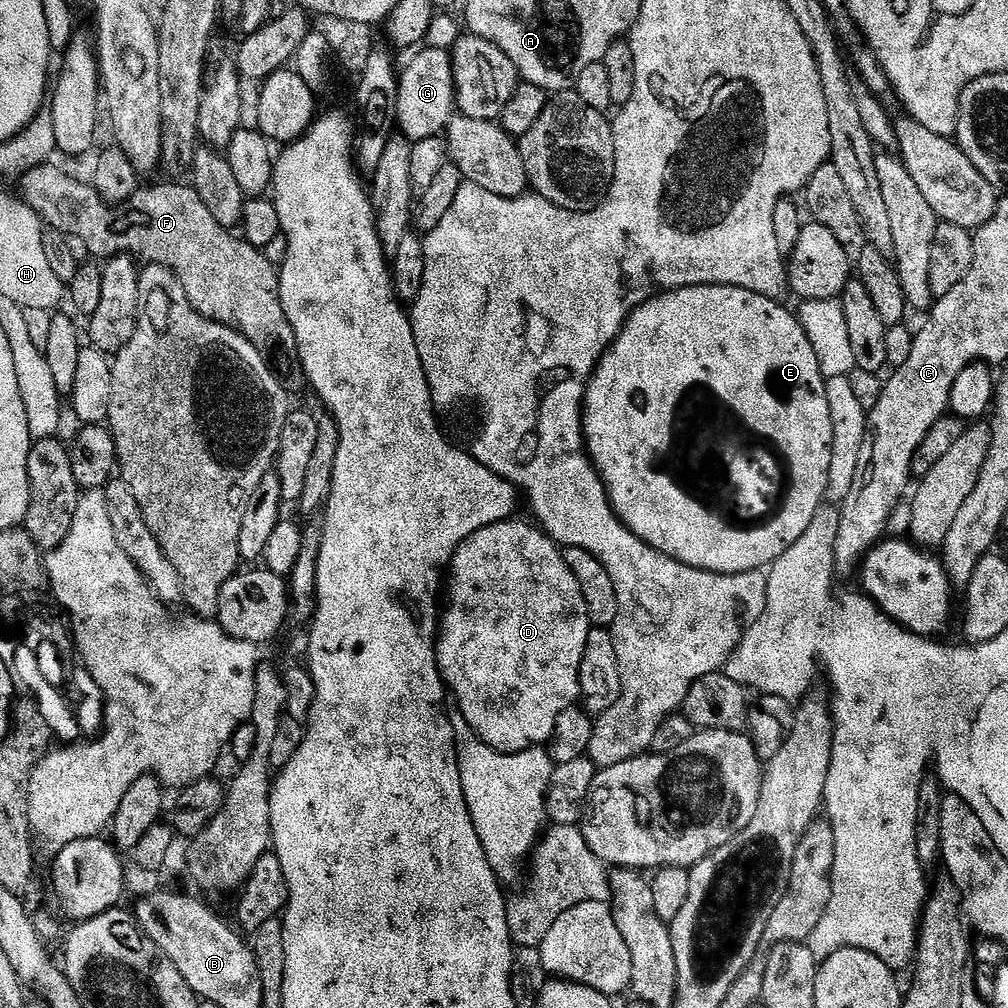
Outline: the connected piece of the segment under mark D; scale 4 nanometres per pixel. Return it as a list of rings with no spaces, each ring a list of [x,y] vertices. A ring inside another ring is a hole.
[[[520,518],[503,520],[501,524],[491,524],[474,533],[464,541],[452,555],[452,562],[446,572],[446,596],[448,592],[448,609],[443,609],[438,620],[438,635],[436,638],[436,661],[440,667],[440,677],[444,679],[447,691],[456,695],[459,715],[463,716],[465,725],[474,730],[474,734],[486,746],[506,754],[532,752],[536,747],[547,745],[554,734],[554,726],[558,722],[558,714],[562,710],[573,707],[581,699],[580,667],[586,654],[588,634],[594,625],[588,614],[588,603],[582,598],[582,590],[578,578],[566,566],[561,545],[557,544],[547,532],[531,523],[523,524]]]

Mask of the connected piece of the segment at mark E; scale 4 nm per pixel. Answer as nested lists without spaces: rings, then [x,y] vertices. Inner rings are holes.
[[[695,284],[689,288],[679,288],[673,292],[662,292],[658,296],[651,296],[644,304],[639,304],[632,313],[628,315],[628,320],[622,326],[622,330],[616,336],[616,341],[609,346],[596,364],[592,377],[588,380],[588,389],[584,395],[584,443],[588,449],[588,454],[592,458],[592,465],[604,480],[604,488],[608,491],[608,500],[612,504],[612,509],[616,511],[616,517],[624,523],[635,536],[642,538],[642,542],[649,544],[654,550],[674,558],[691,568],[697,568],[703,572],[717,572],[718,574],[742,574],[743,572],[759,572],[767,569],[802,534],[806,531],[806,526],[814,519],[814,514],[818,514],[821,504],[825,503],[828,495],[828,475],[830,474],[830,454],[832,453],[832,423],[830,422],[830,406],[826,402],[826,377],[818,366],[818,357],[814,354],[814,346],[810,346],[810,338],[806,338],[804,327],[800,325],[799,319],[792,316],[784,309],[785,305],[778,300],[771,300],[762,294],[754,294],[750,290],[735,288],[729,284]]]

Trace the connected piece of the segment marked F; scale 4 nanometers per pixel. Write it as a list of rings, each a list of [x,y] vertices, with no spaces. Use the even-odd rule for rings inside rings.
[[[52,162],[39,164],[23,173],[18,180],[20,199],[25,200],[40,215],[47,227],[58,230],[66,237],[82,238],[82,246],[86,246],[89,257],[131,256],[137,262],[169,268],[178,282],[182,282],[182,290],[186,290],[186,298],[190,298],[190,306],[194,306],[198,314],[243,332],[244,337],[257,346],[276,344],[283,336],[291,337],[292,327],[282,322],[284,311],[280,305],[280,274],[277,265],[272,265],[261,249],[246,243],[235,231],[219,225],[191,183],[168,182],[172,184],[156,184],[153,188],[140,186],[130,199],[113,206],[96,193],[87,179],[79,180],[54,165]]]

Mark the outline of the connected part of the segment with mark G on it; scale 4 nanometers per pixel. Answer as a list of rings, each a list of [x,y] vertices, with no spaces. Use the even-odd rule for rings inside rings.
[[[427,47],[409,67],[399,73],[399,77],[395,127],[413,142],[441,135],[456,108],[456,87],[449,50]]]

